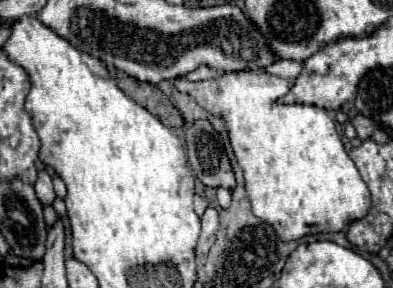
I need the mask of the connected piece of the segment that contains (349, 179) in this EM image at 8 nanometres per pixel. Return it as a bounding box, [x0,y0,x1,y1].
[174,70,369,242]

